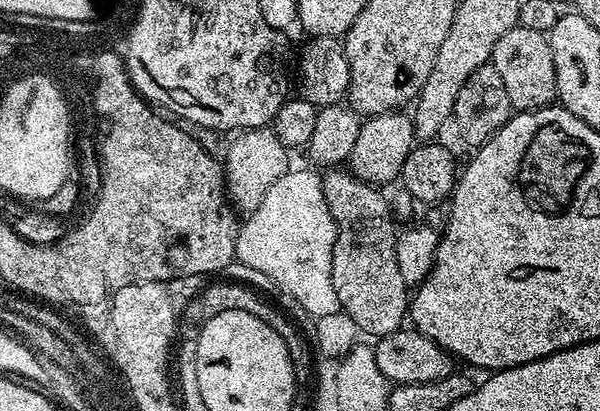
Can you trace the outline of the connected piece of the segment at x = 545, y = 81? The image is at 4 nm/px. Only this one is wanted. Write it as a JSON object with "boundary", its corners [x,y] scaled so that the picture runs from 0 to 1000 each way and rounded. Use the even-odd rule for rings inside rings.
{"boundary":[[[870,61],[855,63],[827,105],[820,158],[840,195],[847,243],[858,270],[898,268],[928,241],[927,156],[920,136],[915,90]]]}

